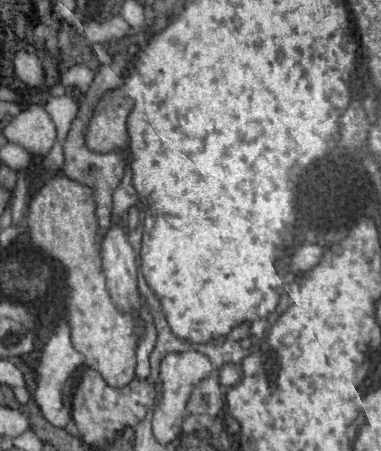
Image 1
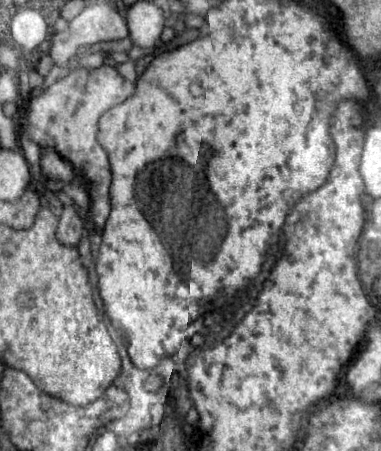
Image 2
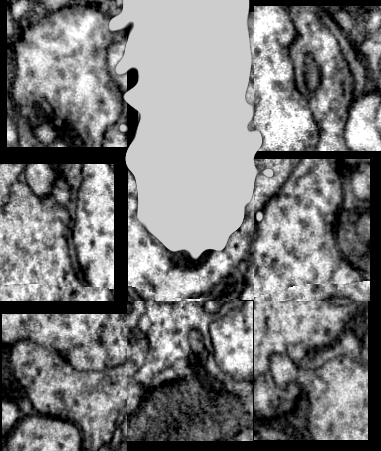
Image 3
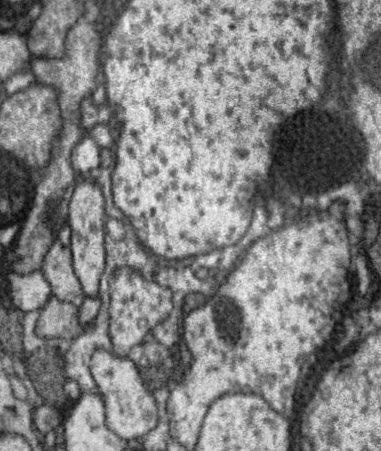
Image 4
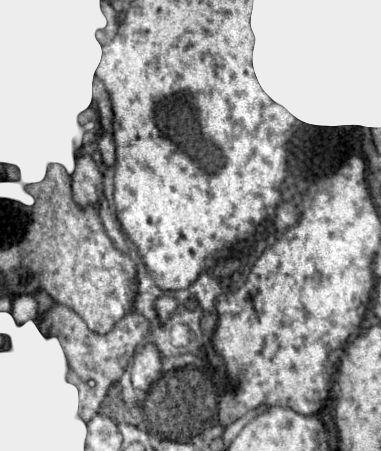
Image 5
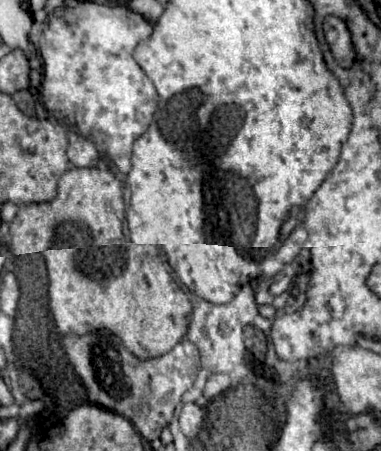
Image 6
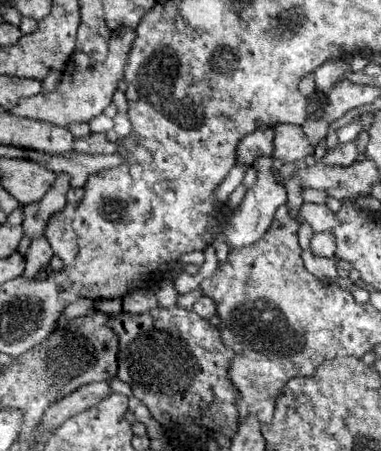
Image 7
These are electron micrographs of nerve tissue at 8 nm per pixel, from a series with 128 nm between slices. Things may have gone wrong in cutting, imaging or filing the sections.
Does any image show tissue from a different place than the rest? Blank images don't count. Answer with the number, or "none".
7

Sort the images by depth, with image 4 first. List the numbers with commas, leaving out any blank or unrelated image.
4, 1, 5, 2, 3, 6

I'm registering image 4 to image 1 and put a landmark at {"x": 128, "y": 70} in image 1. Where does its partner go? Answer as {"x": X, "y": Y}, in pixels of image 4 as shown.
{"x": 121, "y": 11}

